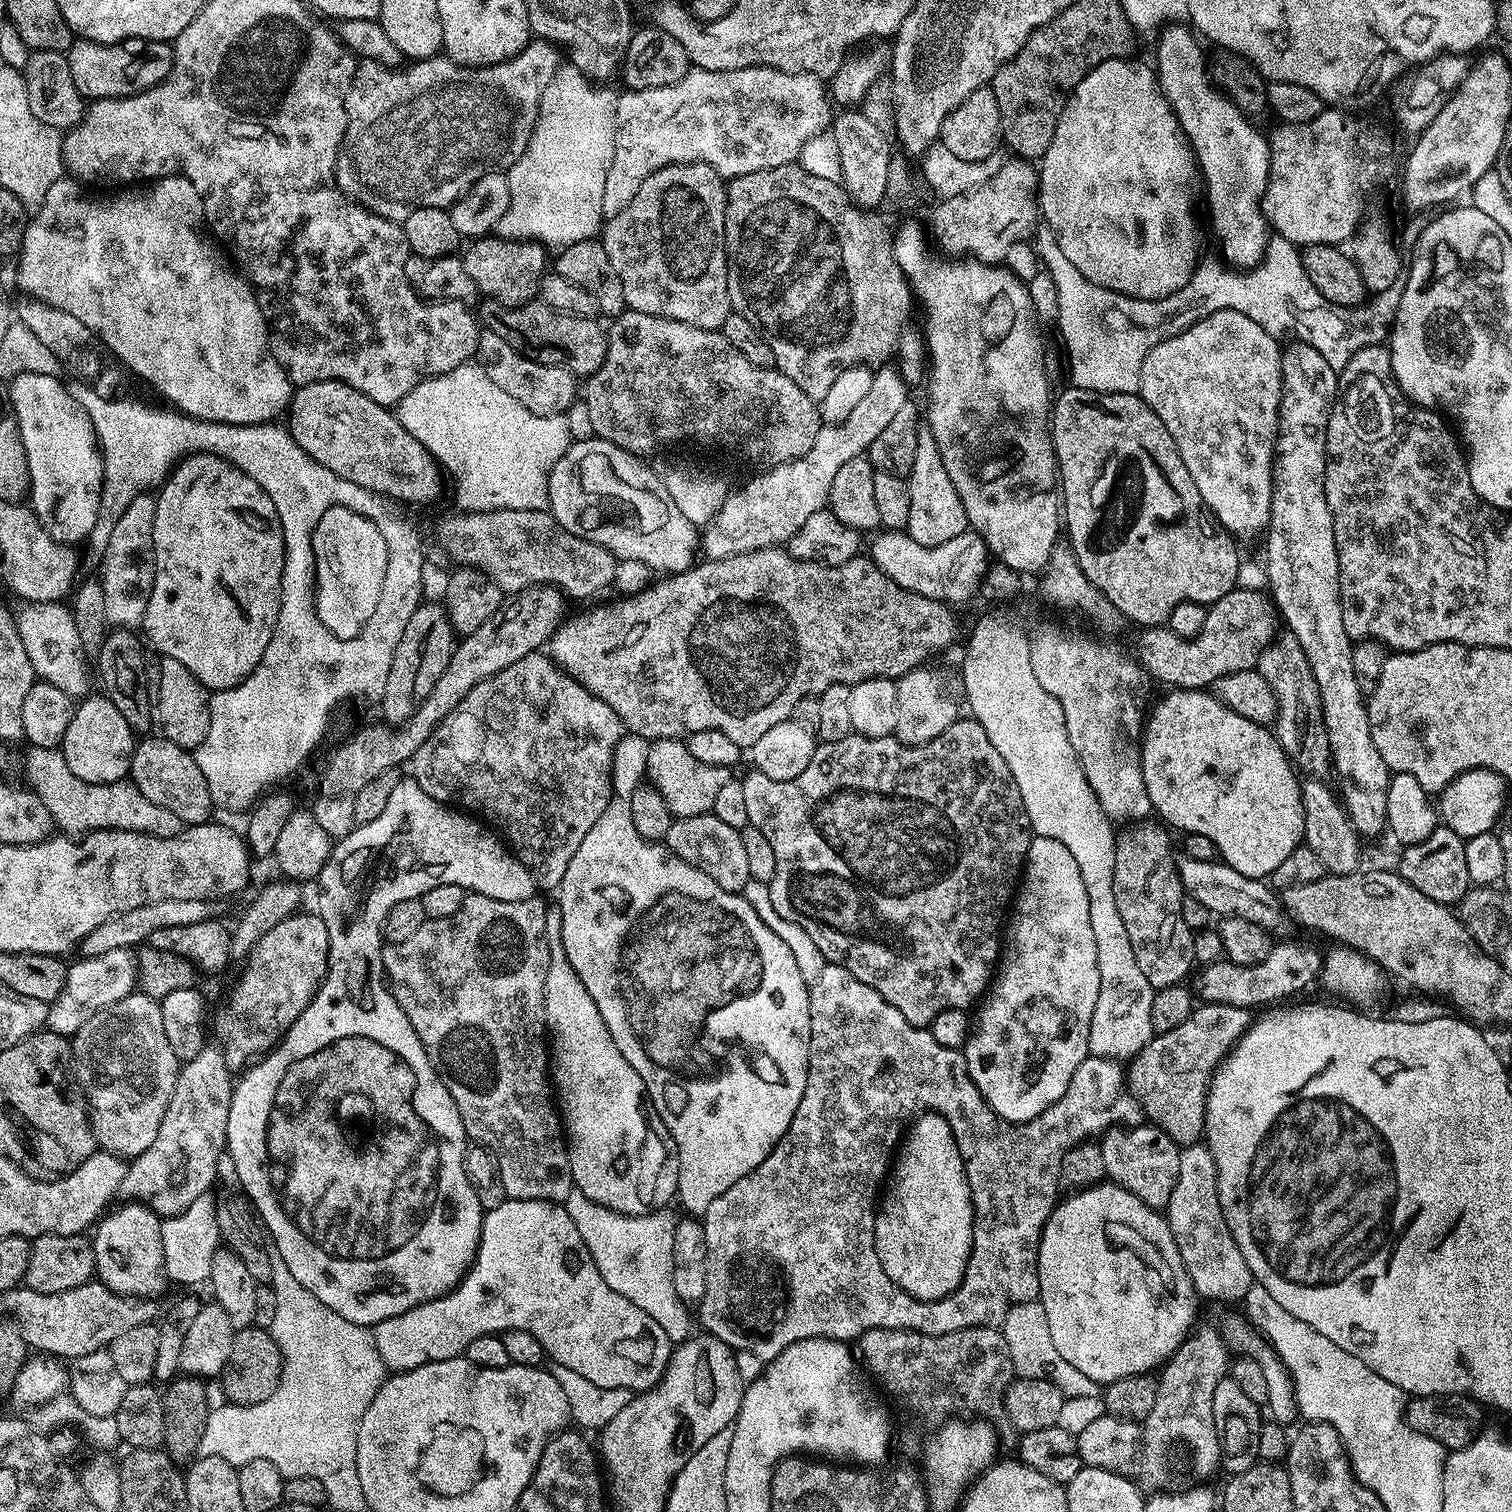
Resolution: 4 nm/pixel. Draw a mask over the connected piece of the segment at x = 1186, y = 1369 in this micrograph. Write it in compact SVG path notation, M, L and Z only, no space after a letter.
M1201 1323L1199 1326L1193 1327L1188 1333L1188 1337L1178 1346L1178 1350L1168 1359L1167 1364L1163 1365L1162 1371L1158 1376L1157 1398L1154 1400L1154 1406L1151 1407L1147 1417L1142 1421L1142 1443L1140 1446L1140 1454L1138 1457L1139 1471L1144 1471L1144 1476L1152 1484L1157 1484L1155 1487L1160 1490L1167 1489L1169 1486L1180 1486L1185 1483L1184 1471L1187 1468L1192 1468L1192 1472L1196 1476L1212 1476L1218 1472L1220 1468L1220 1443L1218 1442L1218 1434L1214 1430L1214 1389L1218 1386L1218 1382L1222 1382L1224 1376L1230 1372L1230 1348L1226 1343L1226 1336L1223 1331L1220 1332L1216 1328L1211 1328L1210 1325Z

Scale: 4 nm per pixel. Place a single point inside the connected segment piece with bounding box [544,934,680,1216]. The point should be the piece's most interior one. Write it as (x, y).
(616, 1160)

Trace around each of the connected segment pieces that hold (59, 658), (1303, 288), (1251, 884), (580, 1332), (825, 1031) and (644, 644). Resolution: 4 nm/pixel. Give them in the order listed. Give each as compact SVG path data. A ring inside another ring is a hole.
M57 602L55 604L30 604L25 603L24 609L16 612L16 625L18 632L22 634L23 645L26 646L26 654L30 657L30 664L34 666L37 677L43 683L58 686L67 696L73 698L84 698L89 695L88 690L88 664L86 653L82 646L82 638L78 638L78 626L72 617L71 607L67 603Z
M1275 234L1269 235L1264 256L1254 267L1233 270L1219 259L1201 259L1182 290L1174 290L1174 294L1157 300L1130 298L1090 282L1062 254L1057 241L1044 244L1044 240L1034 240L1034 247L1056 291L1056 328L1068 355L1068 376L1072 379L1069 381L1091 392L1139 393L1146 354L1158 342L1182 334L1182 330L1218 310L1238 310L1238 314L1246 314L1246 318L1255 321L1256 300L1260 300L1256 296L1256 284L1264 288L1264 276L1268 276L1268 288L1272 288L1272 276L1276 276L1276 296L1312 296L1316 300L1316 292L1312 292L1314 284L1303 269L1301 249Z
M1185 855L1179 857L1178 867L1185 893L1191 899L1202 902L1202 906L1206 906L1213 917L1246 918L1246 922L1254 922L1273 934L1284 932L1290 927L1279 895L1264 880L1238 874L1238 870L1223 862L1198 862L1198 858Z
M550 1200L501 1201L484 1212L476 1257L451 1292L375 1325L372 1337L385 1369L393 1373L409 1372L423 1364L463 1356L474 1338L527 1332L542 1342L545 1353L555 1363L567 1364L582 1378L590 1378L594 1386L625 1388L633 1394L655 1388L668 1369L674 1345L657 1329L646 1310L638 1310L630 1298L622 1298L618 1290L606 1286L606 1278L598 1274L598 1266L594 1266L594 1258L590 1258L590 1250L586 1250L586 1242L582 1242L582 1234L578 1234L578 1226L574 1226L567 1207Z
M825 963L825 966L824 966L824 969L823 969L823 970L822 970L822 974L818 974L818 978L817 978L817 979L816 979L816 980L815 980L815 982L813 982L813 983L812 983L812 984L811 984L811 986L810 986L810 987L809 987L809 989L808 989L808 1001L809 1001L809 1002L810 1002L810 1058L809 1058L809 1059L808 1059L808 1073L807 1073L807 1074L806 1074L806 1090L802 1090L802 1102L798 1102L798 1110L794 1110L794 1122L790 1122L790 1126L789 1126L789 1127L788 1127L788 1132L787 1132L787 1134L786 1134L786 1135L784 1135L784 1136L783 1136L783 1138L781 1138L781 1139L780 1139L780 1141L778 1141L778 1143L776 1143L776 1145L775 1145L775 1146L774 1146L774 1150L773 1150L773 1151L772 1151L772 1152L771 1152L771 1153L770 1153L770 1155L768 1155L768 1157L766 1157L766 1159L764 1159L764 1161L763 1161L763 1162L762 1162L762 1166L758 1166L758 1167L757 1167L757 1168L756 1168L756 1169L755 1169L755 1170L754 1170L754 1171L752 1171L752 1172L751 1172L751 1174L750 1174L750 1175L748 1175L748 1176L747 1176L747 1177L746 1177L746 1178L738 1178L738 1182L734 1182L734 1186L730 1186L730 1190L726 1190L726 1194L718 1194L718 1198L714 1198L714 1202L710 1202L710 1210L706 1210L706 1211L705 1211L705 1212L704 1212L704 1215L703 1215L703 1217L702 1217L702 1223L703 1223L703 1226L704 1226L704 1233L705 1233L705 1234L706 1234L706 1254L707 1254L707 1255L708 1255L708 1257L707 1257L707 1258L706 1258L706 1294L705 1294L705 1295L704 1295L704 1296L703 1296L703 1297L702 1297L702 1298L701 1298L701 1299L700 1299L700 1303L699 1303L699 1305L698 1305L698 1311L700 1311L700 1320L701 1320L701 1322L702 1322L702 1323L704 1323L704 1328L703 1328L703 1331L704 1331L704 1332L705 1332L705 1333L707 1333L707 1335L709 1335L709 1336L715 1336L715 1337L716 1337L716 1339L717 1339L717 1340L721 1340L721 1342L722 1342L722 1343L723 1343L723 1344L726 1344L726 1345L728 1345L728 1347L729 1347L729 1348L731 1348L731 1349L733 1349L733 1350L735 1350L735 1351L736 1351L736 1352L737 1352L737 1353L748 1353L748 1354L756 1354L756 1355L757 1355L757 1356L758 1356L758 1358L760 1358L760 1359L762 1359L762 1360L764 1360L764 1361L765 1361L765 1362L767 1362L767 1361L770 1361L770 1360L773 1360L773 1359L774 1359L774 1358L778 1358L778 1354L782 1354L782 1350L786 1350L786 1348L787 1348L787 1347L788 1347L788 1346L790 1346L790 1345L791 1345L791 1344L793 1344L793 1343L794 1343L794 1342L798 1342L798 1341L799 1341L799 1340L809 1340L809 1339L810 1339L810 1338L826 1338L826 1339L827 1339L827 1340L842 1340L842 1341L845 1341L845 1342L852 1342L852 1341L855 1341L855 1340L856 1340L856 1339L857 1339L857 1338L859 1338L859 1337L861 1337L861 1336L863 1336L863 1335L864 1335L864 1333L866 1333L866 1332L868 1332L868 1331L870 1331L870 1329L872 1329L872 1328L897 1328L897 1329L898 1329L898 1330L910 1330L910 1331L911 1331L911 1332L921 1332L921 1333L922 1333L922 1334L930 1334L930 1335L931 1335L931 1336L941 1336L941 1335L942 1335L942 1334L950 1334L950 1333L951 1333L951 1332L953 1332L953 1331L954 1331L954 1330L962 1330L962 1329L963 1329L963 1328L978 1328L978 1327L981 1327L981 1328L994 1328L994 1327L997 1327L997 1326L1000 1326L1000 1325L1003 1325L1003 1323L1004 1323L1004 1319L1005 1319L1005 1318L1006 1318L1006 1314L1007 1314L1007 1313L1008 1313L1008 1311L1010 1311L1010 1310L1011 1310L1011 1308L1013 1308L1013 1307L1014 1307L1014 1306L1018 1306L1018 1305L1019 1305L1019 1304L1021 1304L1021 1303L1022 1303L1022 1302L1030 1302L1030 1301L1031 1301L1031 1300L1035 1300L1035 1299L1037 1299L1037 1297L1039 1297L1039 1295L1040 1295L1040 1283L1039 1283L1039 1282L1038 1282L1038 1246L1039 1246L1039 1245L1040 1245L1040 1239L1041 1239L1041 1238L1042 1238L1042 1230L1043 1230L1043 1229L1044 1229L1044 1227L1045 1227L1045 1226L1046 1226L1046 1222L1047 1222L1047 1221L1048 1221L1048 1219L1049 1219L1049 1218L1050 1218L1050 1214L1051 1214L1051 1213L1052 1213L1052 1210L1053 1210L1053 1208L1055 1208L1055 1207L1056 1207L1056 1205L1057 1205L1057 1203L1058 1203L1058 1195L1057 1195L1057 1196L1056 1196L1056 1192L1057 1192L1057 1193L1059 1193L1059 1192L1060 1192L1060 1191L1061 1191L1061 1186L1060 1186L1060 1167L1061 1167L1061 1166L1062 1166L1062 1158L1063 1158L1063 1157L1064 1157L1064 1156L1065 1156L1065 1154L1067 1154L1067 1153L1068 1153L1068 1152L1069 1152L1069 1150L1071 1150L1071 1149L1072 1149L1072 1148L1073 1148L1073 1147L1074 1147L1074 1146L1078 1146L1078 1145L1079 1145L1079 1144L1082 1144L1082 1143L1085 1143L1085 1142L1088 1142L1088 1141L1091 1141L1091 1140L1092 1140L1092 1139L1093 1139L1093 1138L1096 1138L1096 1137L1099 1137L1099 1136L1100 1136L1100 1135L1101 1135L1101 1134L1103 1134L1103 1133L1105 1133L1105 1132L1107 1132L1107 1131L1108 1131L1108 1130L1107 1130L1107 1129L1106 1129L1106 1127L1104 1127L1104 1124L1107 1124L1107 1125L1108 1125L1108 1126L1109 1126L1109 1127L1110 1127L1110 1128L1111 1128L1111 1127L1113 1127L1113 1126L1112 1126L1112 1125L1110 1125L1110 1124L1109 1124L1109 1123L1108 1123L1108 1116L1104 1116L1104 1112L1100 1112L1100 1108L1096 1108L1096 1112L1092 1112L1092 1108L1088 1108L1088 1112L1084 1112L1084 1116L1080 1116L1080 1108L1076 1108L1076 1112L1068 1112L1068 1096L1076 1096L1076 1092L1080 1092L1080 1088L1069 1088L1069 1086L1066 1086L1066 1094L1062 1094L1062 1098L1058 1098L1058 1102L1054 1102L1054 1103L1053 1103L1053 1104L1052 1104L1052 1105L1050 1105L1050 1106L1049 1106L1049 1108L1048 1108L1048 1109L1047 1109L1047 1110L1045 1110L1045 1112L1043 1112L1043 1113L1042 1113L1042 1114L1038 1114L1038 1118L1034 1118L1034 1119L1033 1119L1033 1120L1031 1120L1031 1121L1030 1121L1030 1122L1026 1122L1026 1123L1025 1123L1025 1124L1006 1124L1006 1123L1002 1123L1002 1121L1001 1121L1001 1119L1000 1119L1000 1117L999 1117L999 1116L993 1116L993 1115L992 1115L992 1113L991 1113L991 1111L988 1111L988 1110L985 1110L985 1108L986 1108L986 1105L985 1105L985 1103L984 1103L984 1100L983 1100L983 1098L982 1098L982 1097L981 1097L981 1096L980 1096L980 1091L979 1091L979 1090L978 1090L978 1089L977 1089L977 1088L976 1088L976 1087L975 1087L975 1086L973 1086L973 1084L972 1084L972 1079L970 1079L970 1077L968 1077L968 1067L967 1067L967 1066L966 1066L966 1062L965 1062L965 1061L964 1061L964 1053L963 1053L963 1051L960 1051L960 1050L957 1050L957 1049L955 1049L955 1048L947 1048L947 1047L946 1047L946 1046L938 1046L938 1042L934 1042L934 1038L933 1038L933 1037L932 1037L932 1034L931 1034L931 1031L929 1031L929 1029L928 1029L928 1028L916 1028L916 1027L914 1027L914 1026L913 1026L913 1024L911 1024L911 1023L910 1023L910 1022L906 1022L906 1018L902 1018L902 1014L901 1014L901 1013L900 1013L900 1011L898 1011L898 1009L897 1009L897 1008L895 1008L895 1007L894 1007L894 1006L890 1006L890 1005L889 1005L889 1004L888 1004L888 1003L887 1003L887 1002L886 1002L886 998L882 998L882 994L878 994L878 990L874 990L874 989L873 989L873 988L871 988L871 987L870 987L870 986L866 986L866 982L858 982L858 978L854 978L854 974L850 974L850 970L846 970L846 969L845 969L845 968L844 968L844 965L843 965L843 964L830 964L830 963ZM927 1111L929 1111L929 1112L939 1112L939 1113L940 1113L940 1115L941 1115L941 1116L945 1116L945 1117L946 1117L946 1119L947 1119L947 1120L948 1120L948 1125L949 1125L949 1126L950 1126L950 1127L952 1127L952 1133L953 1133L953 1134L954 1134L954 1138L955 1138L955 1139L956 1139L956 1141L957 1141L957 1142L958 1142L958 1150L959 1150L959 1151L960 1151L960 1153L961 1153L961 1154L962 1154L962 1156L963 1156L963 1158L964 1158L964 1169L965 1169L965 1170L966 1170L966 1174L967 1174L967 1175L968 1175L968 1189L969 1189L969 1191L970 1191L970 1192L971 1192L971 1194L972 1194L972 1196L973 1196L973 1200L974 1200L974 1208L975 1208L975 1210L976 1210L976 1228L975 1228L975 1245L974 1245L974 1247L975 1247L975 1251L974 1251L974 1252L972 1252L972 1256L971 1256L971 1259L972 1259L972 1268L968 1268L968 1280L964 1280L964 1288L956 1288L956 1289L954 1289L954 1290L953 1290L953 1291L952 1291L952 1292L951 1292L951 1294L949 1294L949 1295L948 1295L948 1296L947 1296L947 1298L945 1298L945 1300L915 1300L915 1299L914 1299L914 1298L913 1298L913 1297L912 1297L912 1296L911 1296L911 1295L910 1295L910 1294L906 1294L906 1290L902 1290L902 1289L901 1289L901 1288L899 1288L899 1286L898 1286L898 1285L896 1285L896 1284L895 1284L895 1282L893 1282L893 1281L892 1281L892 1279L890 1279L890 1278L889 1278L889 1276L888 1276L888 1275L887 1275L887 1274L886 1274L886 1270L882 1270L882 1262L878 1262L878 1254L877 1254L877 1253L876 1253L876 1214L877 1214L877 1211L878 1211L878 1209L877 1209L877 1208L876 1208L876 1206L875 1206L875 1190L876 1190L876 1189L877 1189L877 1187L878 1187L878 1184L879 1184L879 1183L880 1183L880 1182L882 1182L882 1174L886 1174L886 1173L887 1173L887 1172L888 1172L888 1171L889 1171L889 1170L890 1170L890 1165L891 1165L891 1164L892 1164L892 1163L893 1163L893 1160L894 1160L894 1153L895 1153L895 1152L896 1152L896 1151L897 1151L897 1148L898 1148L898 1145L899 1145L899 1144L900 1144L900 1143L901 1143L901 1140L902 1140L902 1137L903 1137L903 1136L904 1136L904 1135L905 1135L905 1132L906 1132L906 1125L907 1125L907 1124L908 1124L908 1123L909 1123L909 1122L912 1122L912 1121L915 1121L915 1120L916 1120L916 1118L917 1118L917 1117L918 1117L918 1116L920 1116L920 1115L921 1115L921 1114L923 1114L923 1113L925 1113L925 1112L927 1112Z
M783 547L779 548L763 548L762 550L754 550L753 552L747 552L746 554L738 554L737 556L731 556L730 558L722 558L721 560L709 560L707 559L704 564L697 563L695 566L688 569L687 572L678 572L675 574L665 575L663 578L657 579L653 583L651 588L647 588L646 591L638 593L636 596L621 599L621 604L614 604L610 608L596 608L593 612L586 612L582 616L576 616L569 619L566 623L562 624L560 628L552 635L550 641L550 658L558 667L564 672L567 672L569 676L574 677L579 684L586 686L586 690L590 690L590 694L594 694L598 698L602 698L602 702L606 702L606 706L610 706L610 710L614 710L614 714L618 714L620 723L624 725L628 732L638 734L642 738L646 738L648 741L653 740L679 740L686 738L690 734L694 734L698 730L722 730L722 734L728 735L733 742L738 742L738 746L741 750L751 749L754 742L758 742L758 738L762 738L762 734L766 734L766 730L770 730L773 726L778 726L778 722L789 719L794 710L794 706L798 706L798 702L802 702L802 698L807 696L819 696L822 690L826 690L826 686L834 686L835 684L854 685L863 680L869 680L875 676L887 676L889 678L899 678L904 675L911 668L919 668L925 663L924 660L927 656L932 656L935 652L940 652L943 648L948 648L956 640L956 616L951 607L945 604L942 600L931 600L926 598L922 594L914 594L908 592L902 586L898 586L892 581L889 576L882 574L882 570L878 570L876 565L872 563L868 558L857 558L846 562L845 564L817 564L811 560L796 560L790 555Z

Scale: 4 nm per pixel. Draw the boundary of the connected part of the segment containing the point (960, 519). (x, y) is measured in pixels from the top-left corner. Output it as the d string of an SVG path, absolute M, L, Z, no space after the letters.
M926 426L921 427L918 434L914 466L906 479L910 490L910 522L906 531L910 538L914 538L914 542L918 542L924 548L933 548L942 546L942 542L950 542L950 538L958 538L958 534L969 531L962 498L958 498L958 490L954 490L950 474L946 474L942 454L938 454L938 442Z

